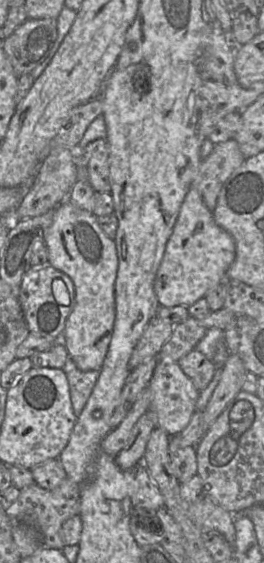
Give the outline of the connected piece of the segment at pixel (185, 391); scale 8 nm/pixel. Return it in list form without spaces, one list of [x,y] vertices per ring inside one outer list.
[[[171,358],[158,359],[149,389],[152,394],[149,410],[154,414],[156,426],[166,431],[170,437],[178,435],[188,425],[195,412],[200,392],[179,364]]]

